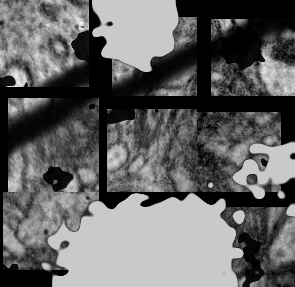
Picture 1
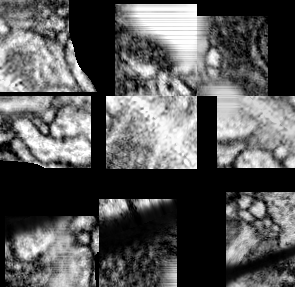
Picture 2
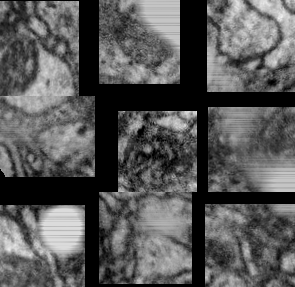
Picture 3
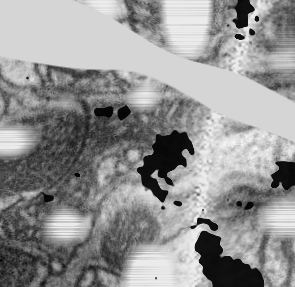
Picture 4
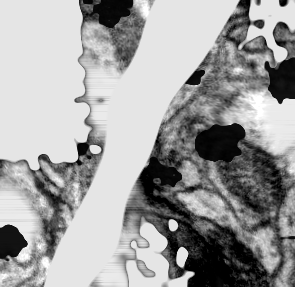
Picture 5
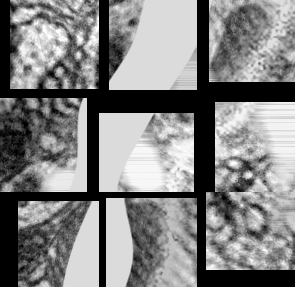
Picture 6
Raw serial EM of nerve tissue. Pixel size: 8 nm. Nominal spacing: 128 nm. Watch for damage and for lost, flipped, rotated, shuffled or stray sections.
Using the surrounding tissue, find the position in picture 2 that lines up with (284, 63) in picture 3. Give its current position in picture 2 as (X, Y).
(9, 254)

